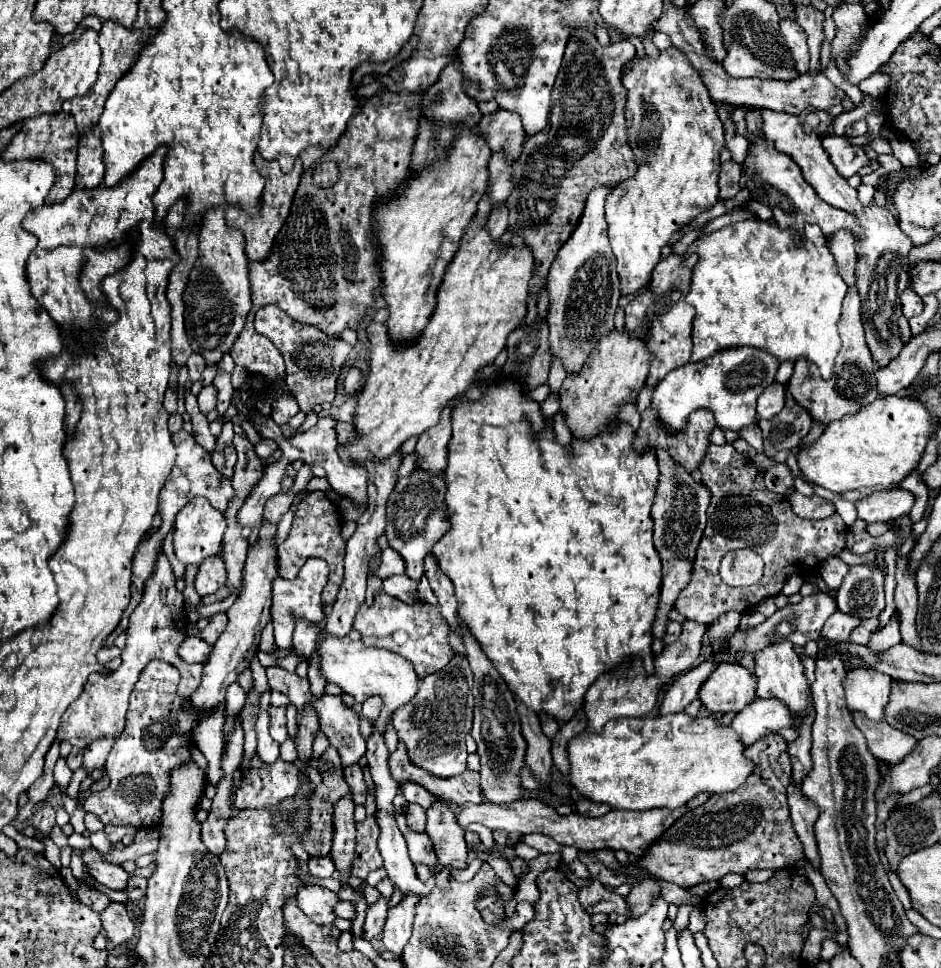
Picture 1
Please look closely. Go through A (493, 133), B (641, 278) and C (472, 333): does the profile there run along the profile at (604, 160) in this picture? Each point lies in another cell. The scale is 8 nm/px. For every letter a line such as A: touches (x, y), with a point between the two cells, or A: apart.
A: touches (521, 147)
B: touches (626, 134)
C: touches (534, 261)

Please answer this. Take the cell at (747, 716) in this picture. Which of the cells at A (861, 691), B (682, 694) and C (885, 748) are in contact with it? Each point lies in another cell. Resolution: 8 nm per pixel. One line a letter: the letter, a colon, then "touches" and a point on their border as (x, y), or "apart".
A: apart
B: apart
C: apart

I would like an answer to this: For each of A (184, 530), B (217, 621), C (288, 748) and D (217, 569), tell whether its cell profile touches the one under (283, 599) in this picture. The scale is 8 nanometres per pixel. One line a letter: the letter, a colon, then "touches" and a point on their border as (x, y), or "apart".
A: apart
B: apart
C: apart
D: apart

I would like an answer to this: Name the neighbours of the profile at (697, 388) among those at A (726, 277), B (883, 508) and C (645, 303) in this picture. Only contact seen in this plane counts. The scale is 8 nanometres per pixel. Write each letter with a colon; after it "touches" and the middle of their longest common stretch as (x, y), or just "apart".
A: touches (739, 346)
B: apart
C: touches (669, 371)

